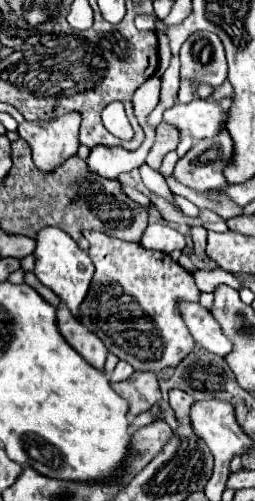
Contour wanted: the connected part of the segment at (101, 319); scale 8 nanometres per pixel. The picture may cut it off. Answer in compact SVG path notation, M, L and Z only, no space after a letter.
M83 232L83 236L89 240L95 276L87 300L79 306L79 320L103 340L109 352L129 362L135 370L159 372L167 366L177 366L195 346L175 306L177 298L199 298L199 288L191 272L173 262L165 252L147 250L141 244L101 232Z

